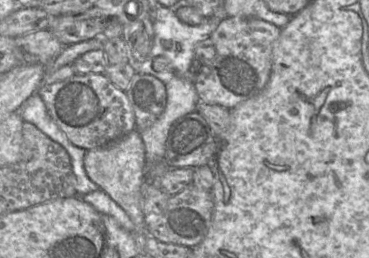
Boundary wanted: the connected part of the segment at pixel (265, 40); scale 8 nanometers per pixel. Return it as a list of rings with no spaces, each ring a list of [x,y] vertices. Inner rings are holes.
[[[226,17],[210,35],[216,49],[216,56],[210,64],[202,67],[196,76],[194,86],[201,102],[233,109],[237,105],[257,96],[267,86],[273,66],[273,46],[281,29],[256,17]]]

